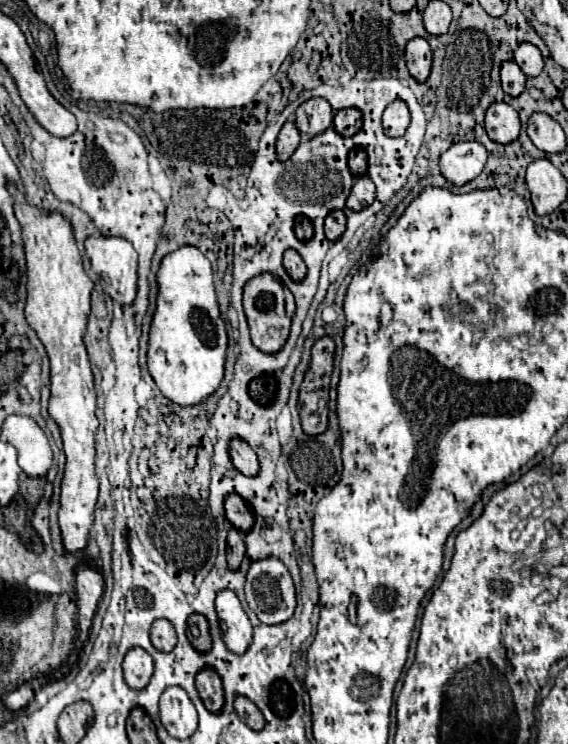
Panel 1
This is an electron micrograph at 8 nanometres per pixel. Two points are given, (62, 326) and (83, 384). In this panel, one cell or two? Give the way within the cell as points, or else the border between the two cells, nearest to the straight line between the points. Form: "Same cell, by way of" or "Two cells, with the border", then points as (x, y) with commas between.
Same cell, by way of (79, 382)

